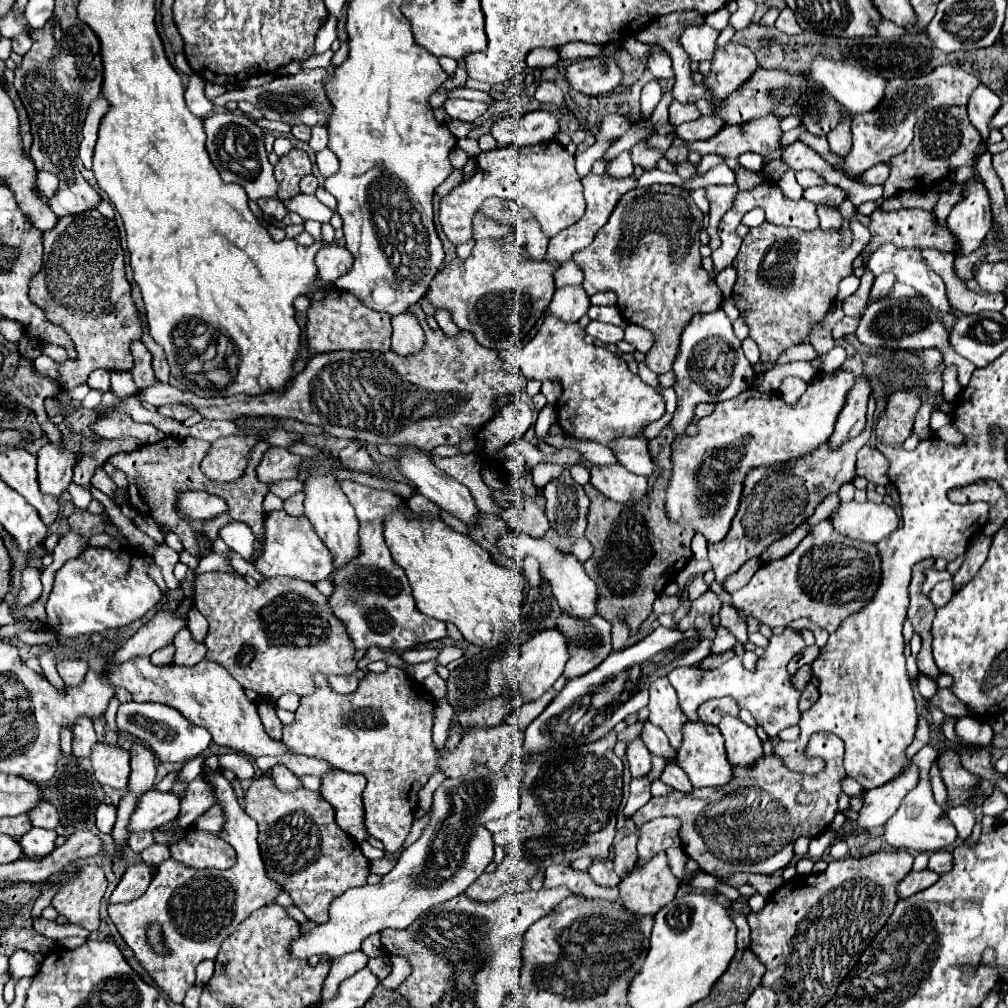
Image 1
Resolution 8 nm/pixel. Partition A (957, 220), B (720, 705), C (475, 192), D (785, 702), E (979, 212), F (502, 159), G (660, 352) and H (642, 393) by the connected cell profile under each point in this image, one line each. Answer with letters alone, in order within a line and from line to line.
A E
B
C F
D
G
H

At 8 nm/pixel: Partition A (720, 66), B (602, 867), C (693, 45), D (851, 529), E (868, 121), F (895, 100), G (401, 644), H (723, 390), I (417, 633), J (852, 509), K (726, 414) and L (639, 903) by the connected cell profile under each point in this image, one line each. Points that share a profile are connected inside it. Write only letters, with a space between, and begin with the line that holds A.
A
B
C
D J
E F
G I
H
K
L

